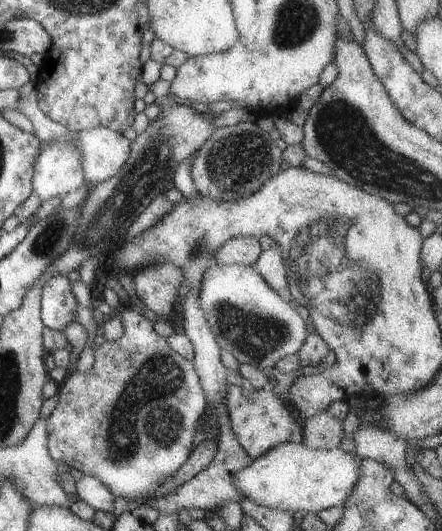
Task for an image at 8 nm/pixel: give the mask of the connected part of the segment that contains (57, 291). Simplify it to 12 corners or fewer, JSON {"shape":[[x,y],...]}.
{"shape":[[68,276],[45,283],[41,318],[63,331],[74,322],[78,302]]}

